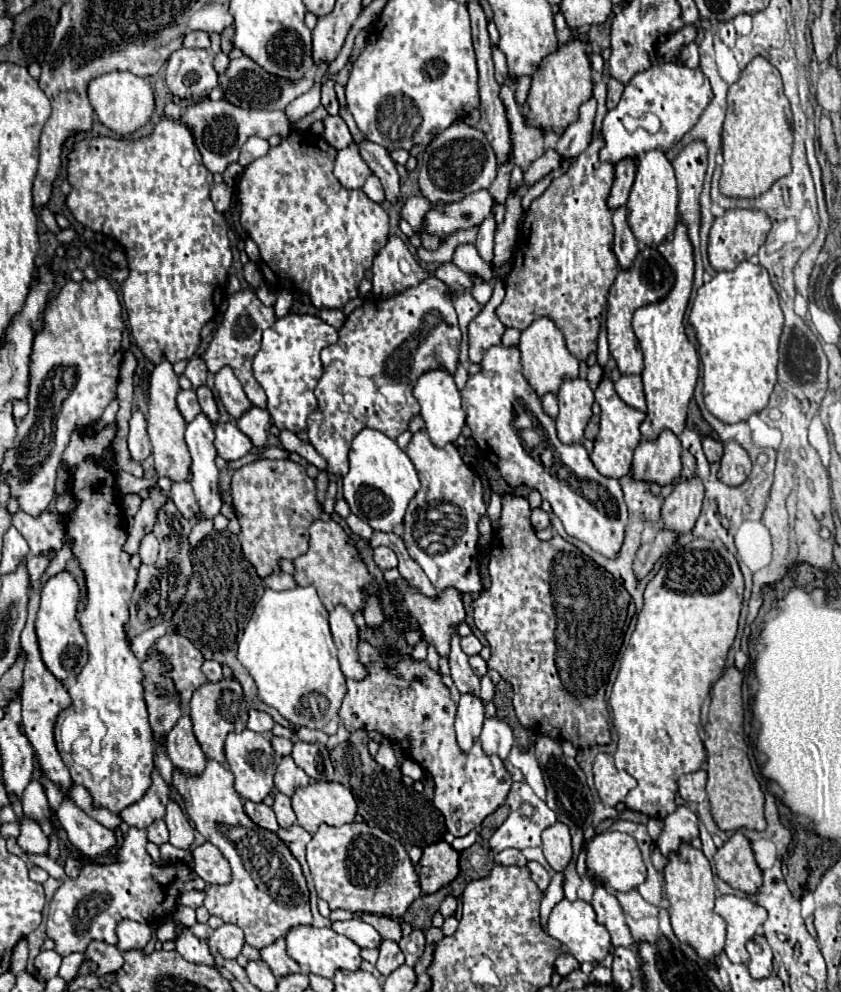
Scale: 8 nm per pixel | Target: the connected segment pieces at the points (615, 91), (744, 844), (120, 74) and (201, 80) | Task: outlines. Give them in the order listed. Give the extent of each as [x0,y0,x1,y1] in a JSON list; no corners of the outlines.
[[606,77,624,109],[714,833,762,893],[88,71,154,135],[166,49,218,101]]

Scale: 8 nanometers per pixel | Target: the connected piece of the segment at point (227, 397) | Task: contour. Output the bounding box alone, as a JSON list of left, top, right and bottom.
[214,367,252,419]

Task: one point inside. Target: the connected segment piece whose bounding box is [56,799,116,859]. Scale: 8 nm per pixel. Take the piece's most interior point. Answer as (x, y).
(94, 840)

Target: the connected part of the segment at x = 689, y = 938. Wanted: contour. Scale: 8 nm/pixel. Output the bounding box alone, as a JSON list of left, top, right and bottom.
[664,843,726,961]

